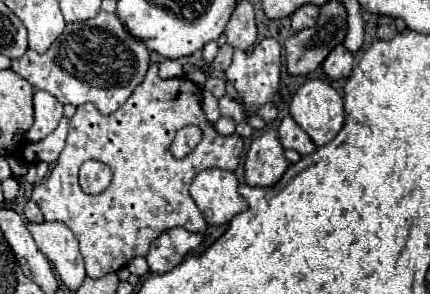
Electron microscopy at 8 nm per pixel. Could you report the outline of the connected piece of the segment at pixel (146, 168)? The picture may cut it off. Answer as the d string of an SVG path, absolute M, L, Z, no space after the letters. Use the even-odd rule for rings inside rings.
M159 62L151 64L127 102L109 116L103 116L91 102L79 106L71 118L67 144L59 154L57 166L43 182L35 184L31 194L45 220L65 222L73 230L89 278L117 272L131 258L147 256L149 244L169 228L181 226L203 234L207 224L189 196L195 174L205 168L235 170L239 166L243 138L239 134L217 134L201 108L201 88L185 76L159 78L157 70ZM193 122L203 122L203 140L187 158L177 160L169 152L171 140L177 130ZM85 160L99 160L113 172L111 186L97 196L85 194L77 182L79 166Z

